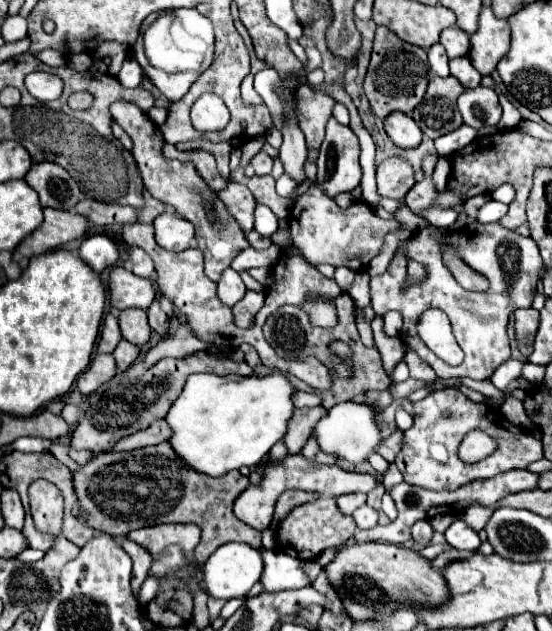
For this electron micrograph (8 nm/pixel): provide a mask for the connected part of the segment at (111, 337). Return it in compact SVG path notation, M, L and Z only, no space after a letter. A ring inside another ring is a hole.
M108 313L104 317L104 325L102 325L102 335L100 335L100 341L98 341L98 347L96 351L98 353L112 353L118 345L118 341L122 339L120 335L120 327L118 327L118 319L114 313Z

